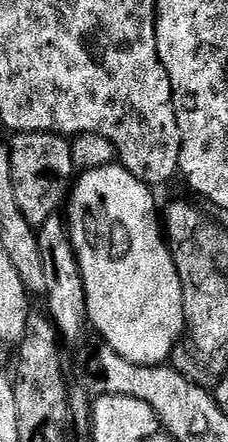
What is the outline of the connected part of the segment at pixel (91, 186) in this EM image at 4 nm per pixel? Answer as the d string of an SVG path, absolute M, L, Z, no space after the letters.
M116 163L97 167L96 169L84 169L76 176L71 192L65 202L65 220L67 230L71 233L71 242L75 248L75 254L81 267L81 275L85 279L85 299L87 300L87 320L93 326L98 336L106 341L107 345L113 347L122 358L129 359L130 362L137 363L139 366L153 366L164 364L175 342L179 337L184 336L185 322L183 319L183 284L179 278L179 272L175 266L175 260L171 254L171 246L161 228L161 213L155 210L155 197L152 186L146 185L144 181L138 181L128 169Z

